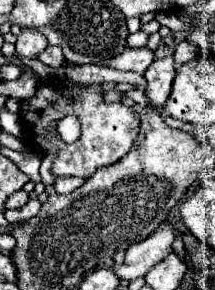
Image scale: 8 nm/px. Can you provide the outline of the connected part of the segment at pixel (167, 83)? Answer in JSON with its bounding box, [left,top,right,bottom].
[145,55,177,105]

